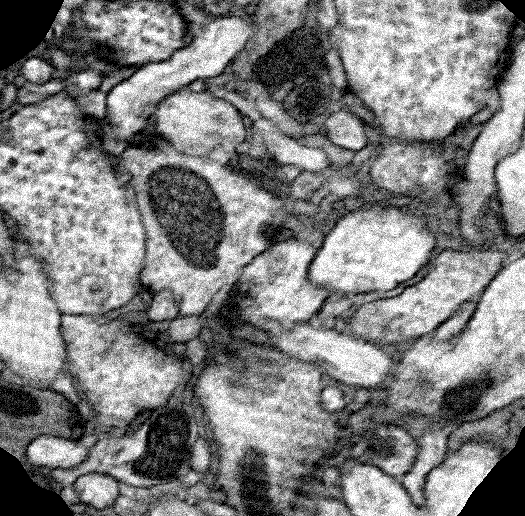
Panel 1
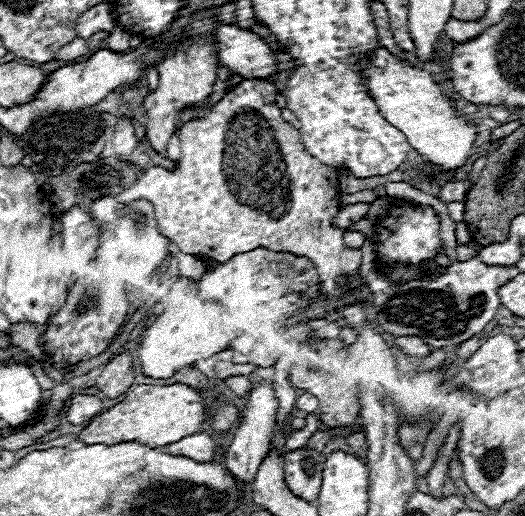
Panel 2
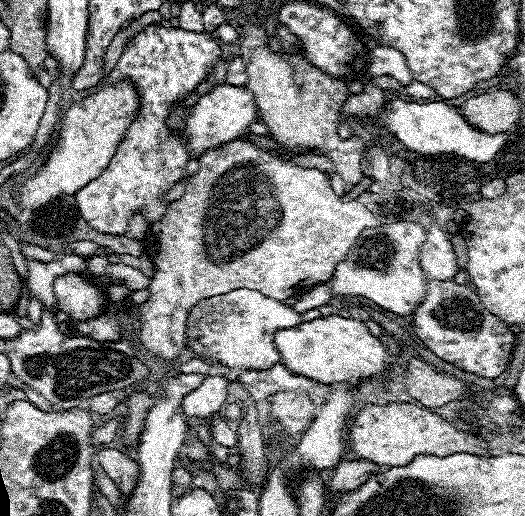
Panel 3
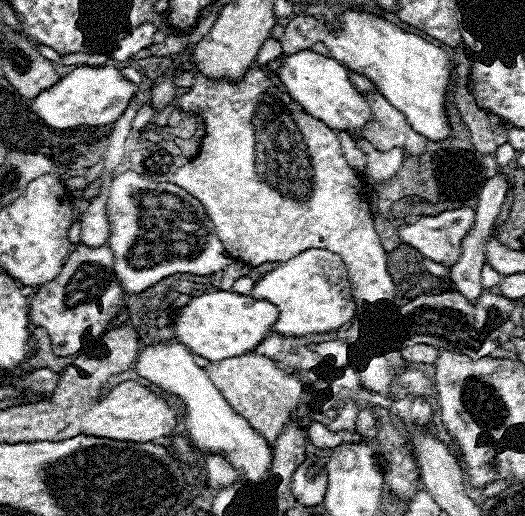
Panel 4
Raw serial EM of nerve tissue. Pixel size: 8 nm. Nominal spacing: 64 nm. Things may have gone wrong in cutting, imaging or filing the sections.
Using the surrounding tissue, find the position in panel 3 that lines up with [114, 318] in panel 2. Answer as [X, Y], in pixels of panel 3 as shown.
[430, 331]

